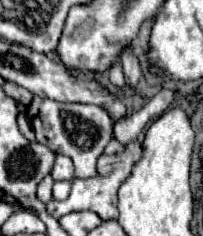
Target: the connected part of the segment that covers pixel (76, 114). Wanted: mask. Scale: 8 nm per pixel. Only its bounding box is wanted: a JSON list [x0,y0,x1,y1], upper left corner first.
[26,97,112,177]

